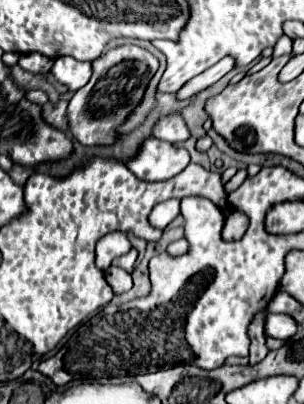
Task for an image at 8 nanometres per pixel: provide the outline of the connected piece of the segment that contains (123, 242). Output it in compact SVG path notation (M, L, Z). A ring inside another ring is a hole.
M106 234L104 238L100 238L98 246L96 246L96 266L104 272L110 262L122 254L126 254L130 250L130 240L126 234Z

